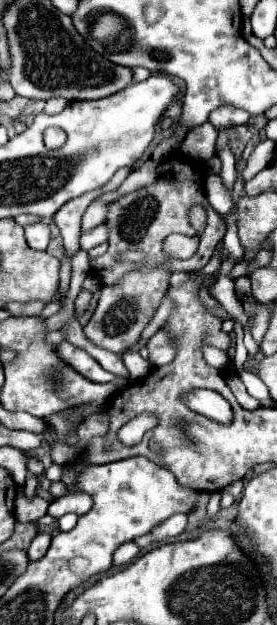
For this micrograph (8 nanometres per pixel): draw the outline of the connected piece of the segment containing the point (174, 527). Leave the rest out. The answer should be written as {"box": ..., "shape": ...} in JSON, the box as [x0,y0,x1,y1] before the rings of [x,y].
{"box":[134,514,186,548],"shape":[[[174,514],[174,516],[166,518],[166,522],[160,522],[156,530],[144,534],[142,538],[136,538],[134,542],[138,542],[140,548],[144,548],[144,546],[150,546],[154,542],[162,542],[166,538],[178,536],[180,532],[184,532],[184,526],[186,526],[186,514]]]}

